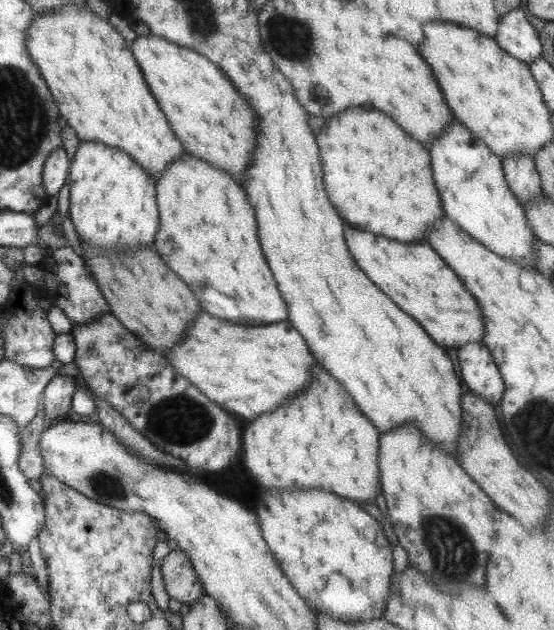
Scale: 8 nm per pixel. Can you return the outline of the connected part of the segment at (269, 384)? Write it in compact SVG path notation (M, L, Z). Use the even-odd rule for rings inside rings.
M200 312L196 316L192 326L186 330L182 344L178 344L168 354L168 358L162 357L174 367L176 373L190 381L210 402L249 421L304 392L304 386L310 379L310 368L315 360L300 333L288 320L262 326L234 326L206 312Z

